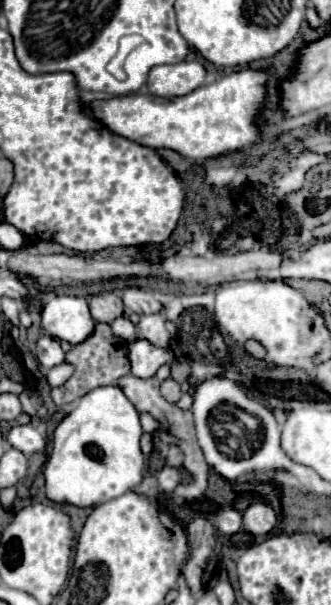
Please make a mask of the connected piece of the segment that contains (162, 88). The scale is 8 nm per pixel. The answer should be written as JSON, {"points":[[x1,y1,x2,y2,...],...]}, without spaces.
{"points":[[179,62,179,64,165,64,153,66,147,76,147,88,153,96,183,96,191,90,199,88,205,80,205,68,201,62]]}

